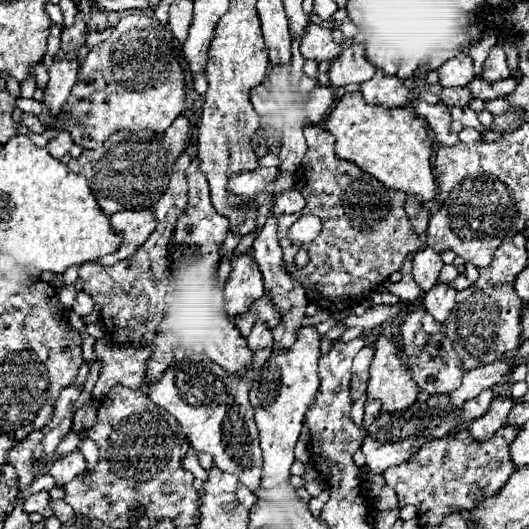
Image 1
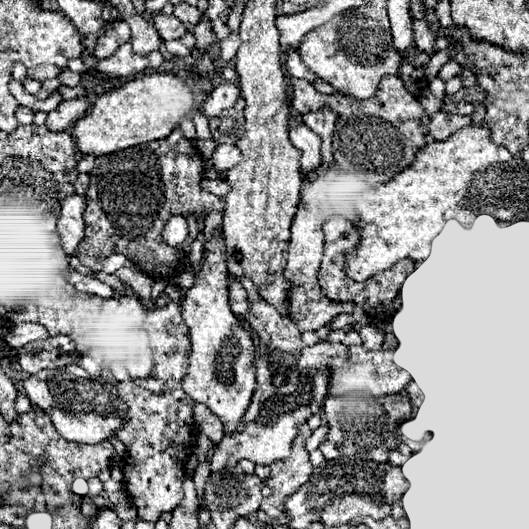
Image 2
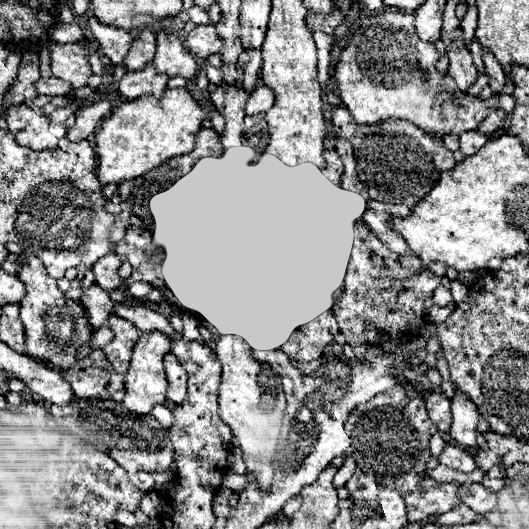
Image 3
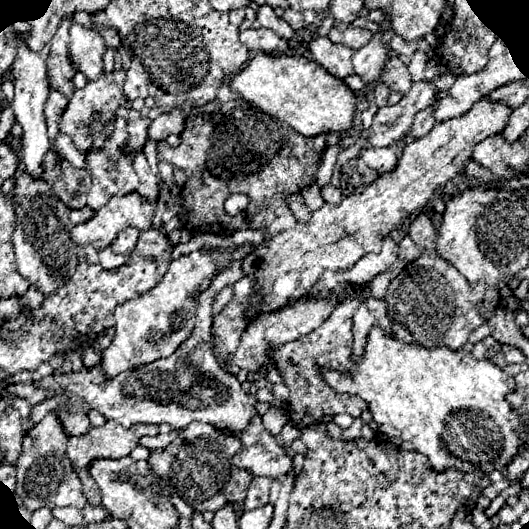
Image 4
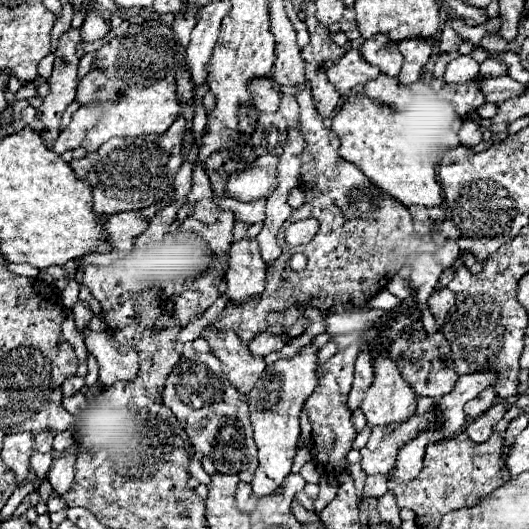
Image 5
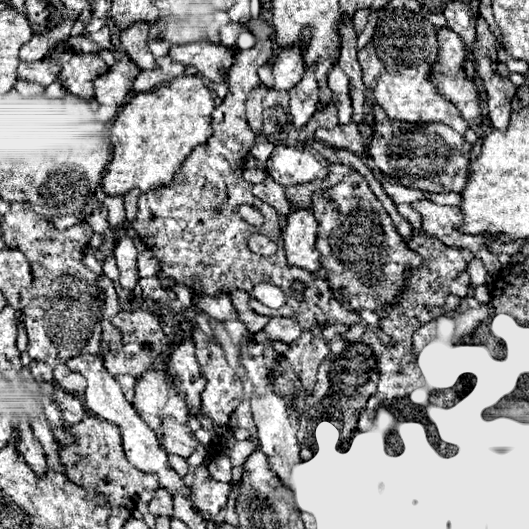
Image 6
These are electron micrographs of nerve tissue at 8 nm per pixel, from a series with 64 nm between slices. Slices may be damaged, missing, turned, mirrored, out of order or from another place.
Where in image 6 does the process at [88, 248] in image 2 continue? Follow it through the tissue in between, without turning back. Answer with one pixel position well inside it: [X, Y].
[193, 228]

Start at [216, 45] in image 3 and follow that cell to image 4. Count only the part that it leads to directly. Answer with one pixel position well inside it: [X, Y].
[395, 77]

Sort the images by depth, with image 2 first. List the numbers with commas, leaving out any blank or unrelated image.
2, 4, 3, 1, 5, 6

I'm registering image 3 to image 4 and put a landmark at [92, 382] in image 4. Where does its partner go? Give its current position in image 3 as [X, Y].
[260, 483]

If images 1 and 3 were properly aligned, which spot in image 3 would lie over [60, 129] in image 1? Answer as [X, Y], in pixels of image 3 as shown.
[467, 126]

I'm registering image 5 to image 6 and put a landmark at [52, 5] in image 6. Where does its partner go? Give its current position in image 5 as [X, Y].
[496, 25]

